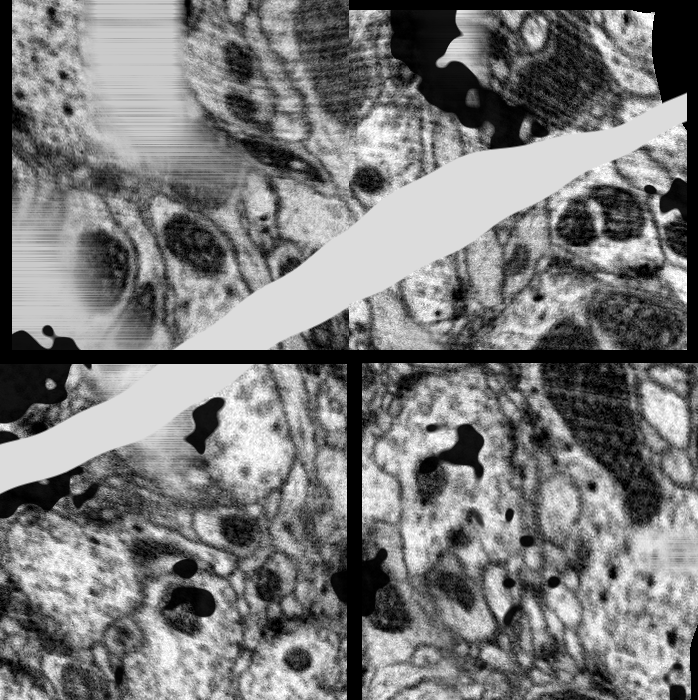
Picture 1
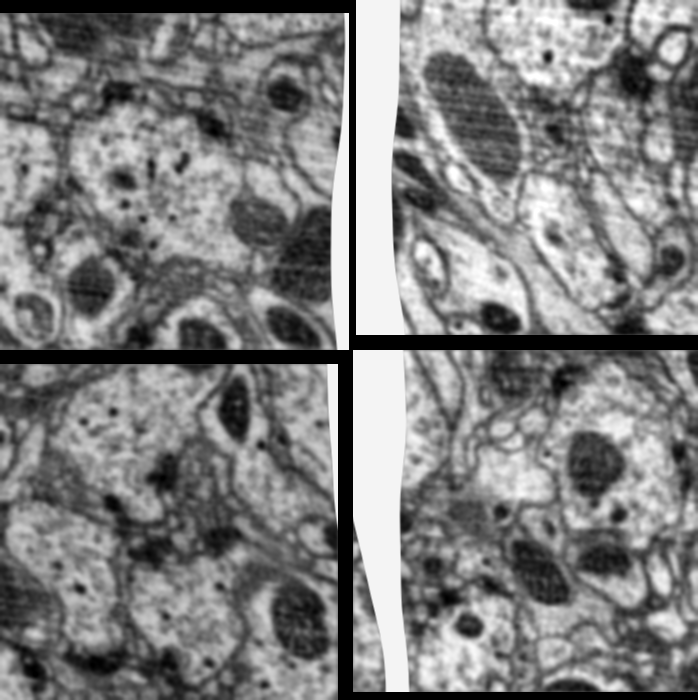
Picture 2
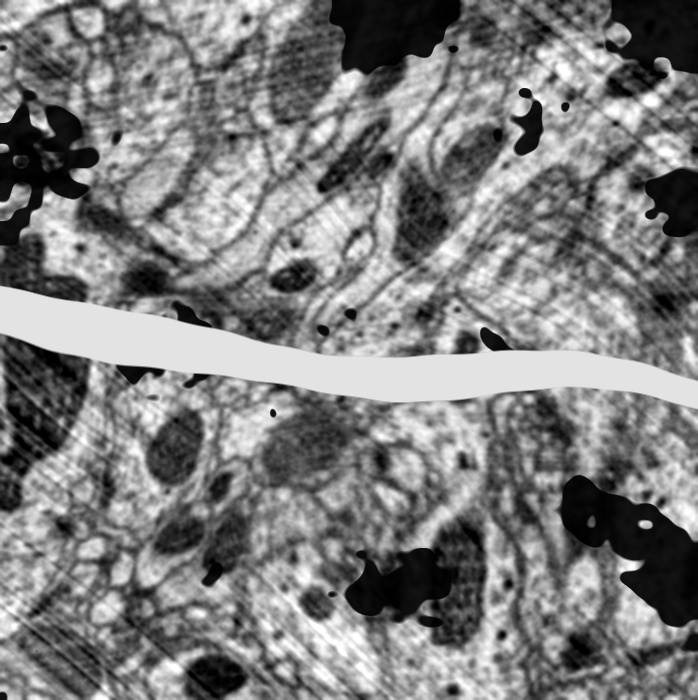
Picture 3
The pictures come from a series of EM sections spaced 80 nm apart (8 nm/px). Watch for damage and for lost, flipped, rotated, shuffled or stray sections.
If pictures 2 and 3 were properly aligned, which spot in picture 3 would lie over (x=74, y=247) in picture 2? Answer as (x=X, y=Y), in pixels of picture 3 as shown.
(x=668, y=142)

